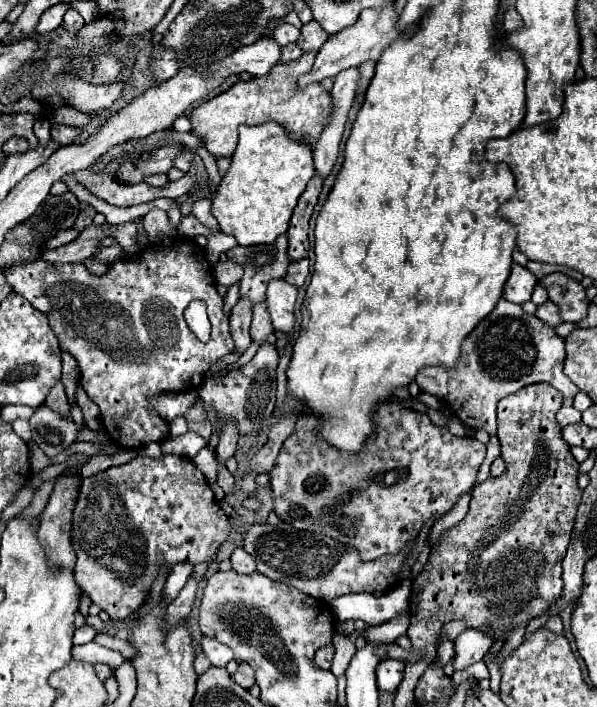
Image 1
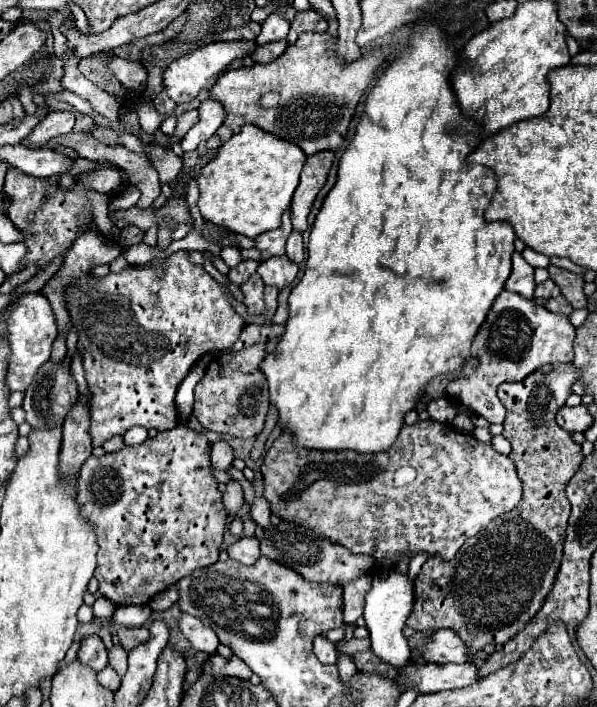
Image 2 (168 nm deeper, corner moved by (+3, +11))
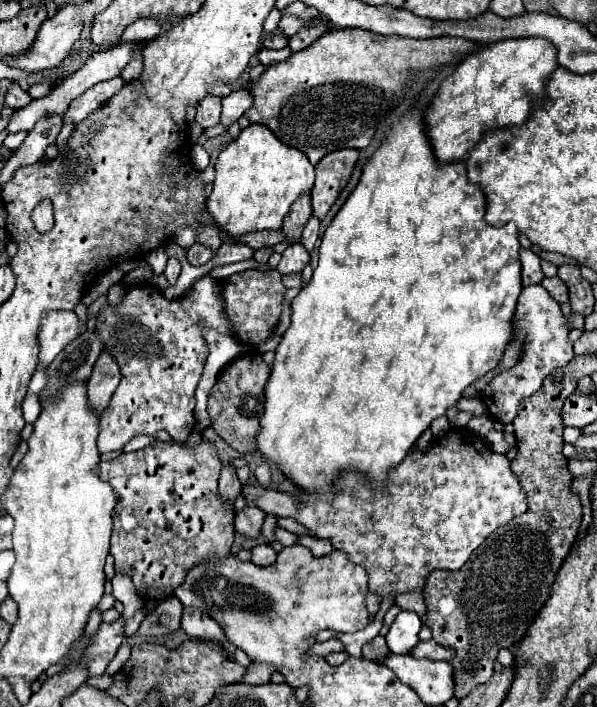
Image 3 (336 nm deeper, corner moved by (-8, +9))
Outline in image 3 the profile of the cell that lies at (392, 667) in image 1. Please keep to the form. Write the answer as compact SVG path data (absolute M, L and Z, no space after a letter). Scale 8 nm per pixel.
M402 610L396 620L390 626L390 632L386 634L386 642L390 652L394 654L410 654L410 650L418 644L418 632L422 628L422 622L418 614Z

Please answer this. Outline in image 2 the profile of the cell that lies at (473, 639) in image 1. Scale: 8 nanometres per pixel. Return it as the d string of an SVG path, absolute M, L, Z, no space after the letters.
M449 628L435 632L433 640L429 644L425 644L423 652L411 652L413 658L423 656L429 662L435 664L449 664L449 662L465 662L469 660L469 656L465 656L465 644L461 644L459 636L455 632L449 632Z

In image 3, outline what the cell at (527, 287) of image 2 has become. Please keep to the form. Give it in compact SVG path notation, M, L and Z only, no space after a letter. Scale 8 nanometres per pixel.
M520 250L520 262L522 262L522 286L540 284L544 278L540 270L540 258L532 250Z

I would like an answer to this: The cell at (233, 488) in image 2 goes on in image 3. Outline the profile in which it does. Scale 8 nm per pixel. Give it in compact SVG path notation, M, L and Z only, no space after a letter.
M248 504L242 512L236 512L236 516L234 516L234 530L240 536L246 536L246 538L258 538L264 518L266 518L266 514L260 508Z

